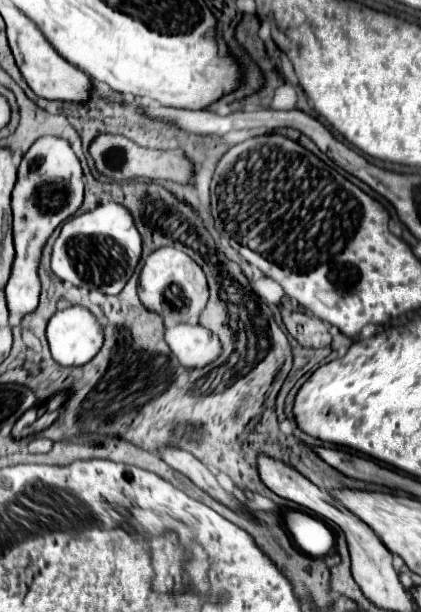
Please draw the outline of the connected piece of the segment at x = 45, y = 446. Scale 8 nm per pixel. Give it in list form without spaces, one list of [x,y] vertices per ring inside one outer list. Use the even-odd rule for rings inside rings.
[[[32,438],[30,440],[30,444],[28,444],[28,450],[32,452],[32,454],[46,454],[46,452],[50,452],[52,450],[52,440],[48,440],[48,438]]]

